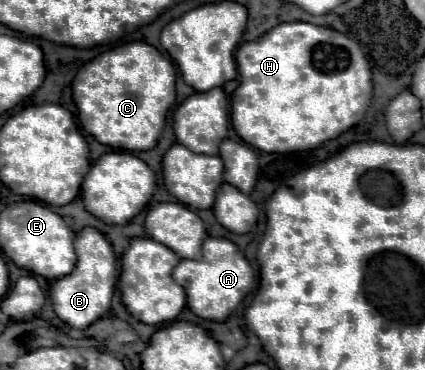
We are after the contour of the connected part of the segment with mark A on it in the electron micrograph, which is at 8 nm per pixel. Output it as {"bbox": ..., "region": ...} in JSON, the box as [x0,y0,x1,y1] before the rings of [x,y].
{"bbox":[172,236,255,322],"region":[[[208,236],[204,240],[200,260],[180,260],[172,276],[186,290],[188,308],[196,316],[216,322],[224,322],[255,284],[252,266],[248,264],[244,252],[234,242],[216,236]]]}

